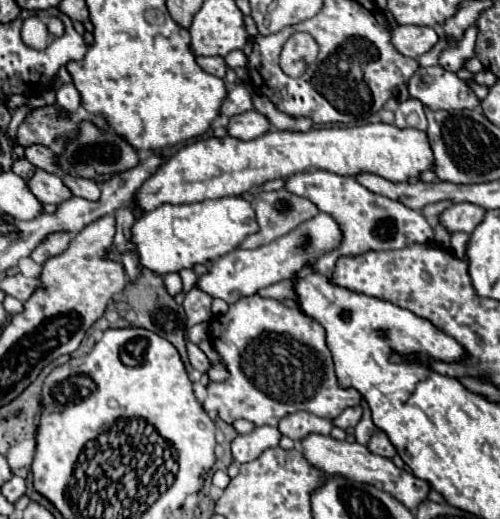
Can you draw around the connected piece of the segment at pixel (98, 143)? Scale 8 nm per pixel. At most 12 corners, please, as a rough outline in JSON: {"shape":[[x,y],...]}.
{"shape":[[59,104],[33,110],[17,142],[53,146],[73,178],[107,182],[139,164],[119,134],[75,122]]}

